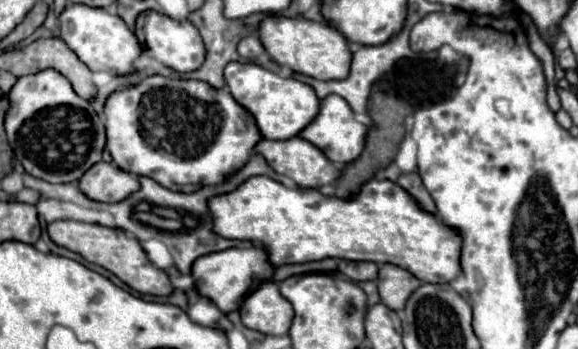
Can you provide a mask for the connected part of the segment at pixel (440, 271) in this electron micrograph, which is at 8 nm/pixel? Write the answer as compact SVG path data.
M257 175L249 177L235 191L211 197L207 207L213 217L213 231L217 235L225 239L263 243L267 251L267 261L273 267L339 257L349 261L393 263L407 269L425 283L451 283L461 273L461 233L445 225L437 215L421 209L421 205L417 205L417 201L405 189L389 179L373 177L361 185L361 191L357 195L351 195L349 199L339 199L323 195L317 189L291 189L267 175Z

